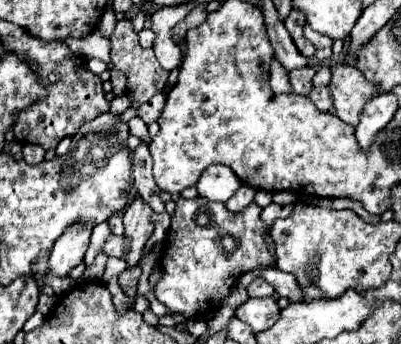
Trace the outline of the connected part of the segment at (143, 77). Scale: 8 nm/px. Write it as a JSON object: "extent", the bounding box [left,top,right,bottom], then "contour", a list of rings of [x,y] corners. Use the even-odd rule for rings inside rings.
{"extent":[109,20,169,108],"contour":[[[131,20],[117,22],[117,28],[115,28],[115,32],[111,34],[109,40],[111,40],[111,60],[113,60],[113,66],[127,74],[127,86],[133,88],[133,94],[131,94],[131,98],[135,102],[133,108],[139,108],[141,102],[147,102],[157,92],[163,92],[163,86],[165,86],[167,78],[169,78],[169,72],[163,70],[163,66],[157,62],[153,50],[141,48],[137,32],[133,30]]]}

